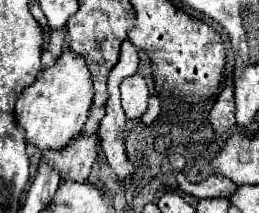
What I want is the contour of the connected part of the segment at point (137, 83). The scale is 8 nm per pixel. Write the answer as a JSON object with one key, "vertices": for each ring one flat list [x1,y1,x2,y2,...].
{"vertices":[[140,74,126,78,120,86,122,92,122,108,128,120,136,120,146,112,148,106,148,86]]}

